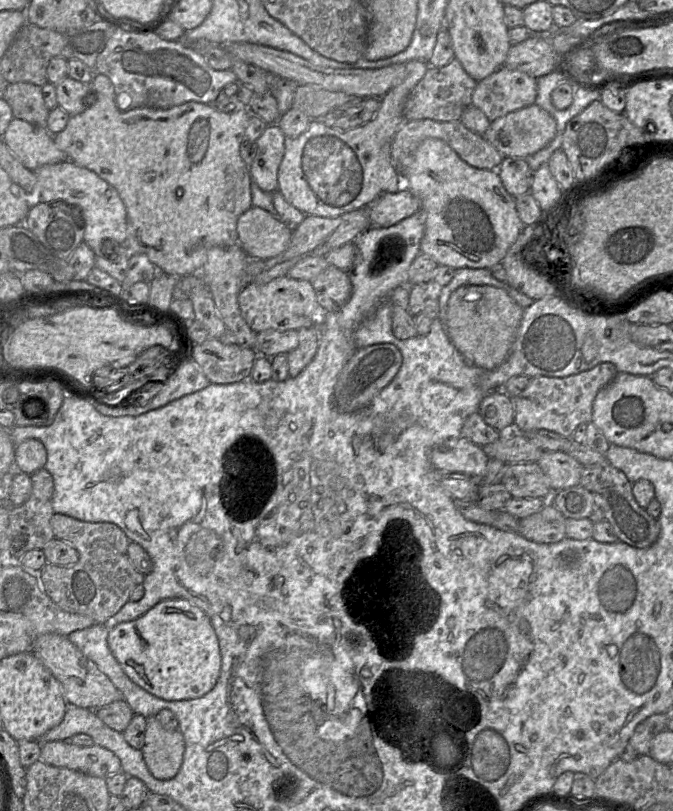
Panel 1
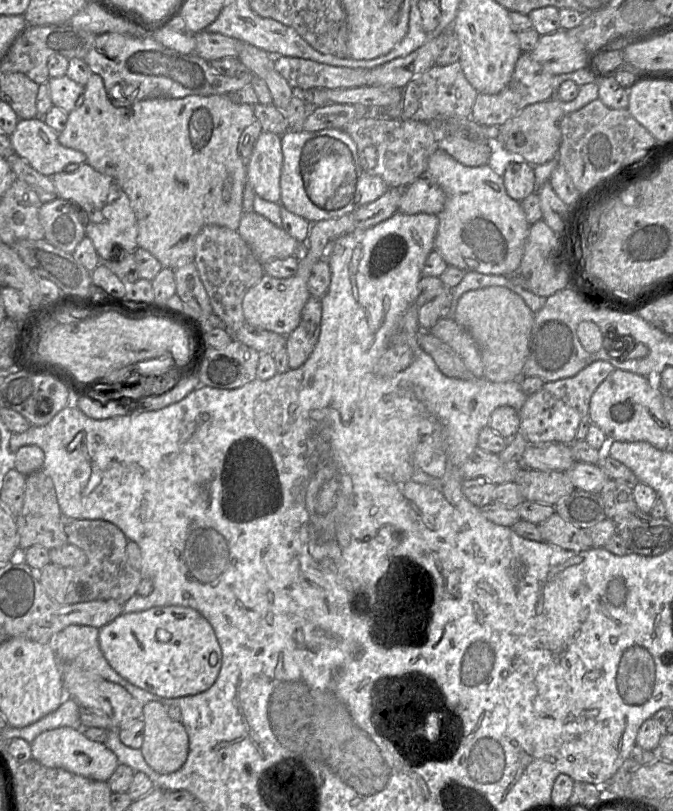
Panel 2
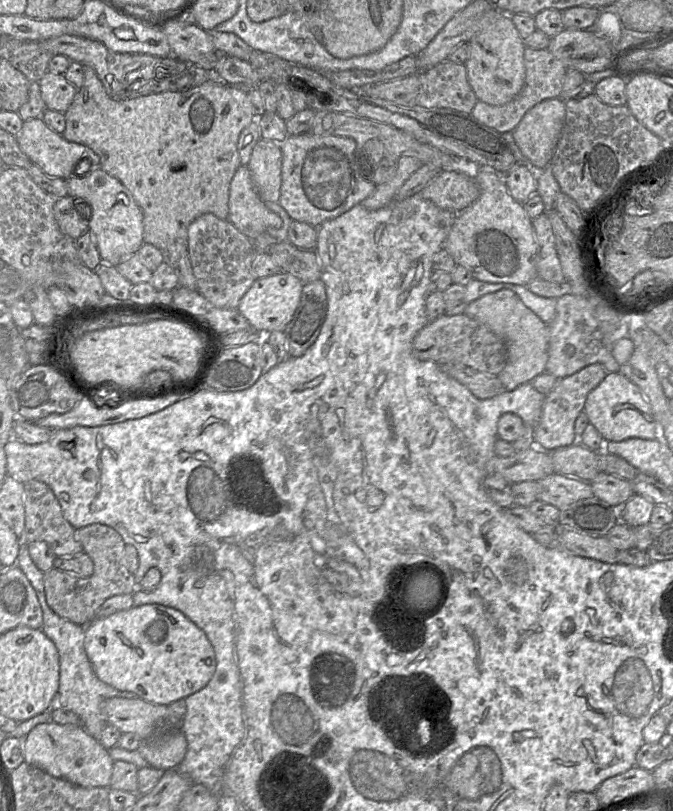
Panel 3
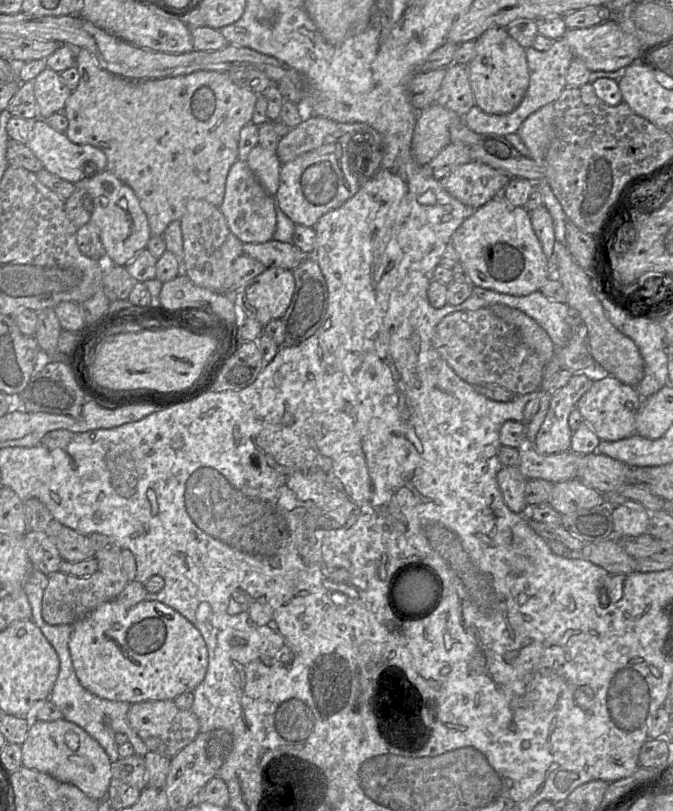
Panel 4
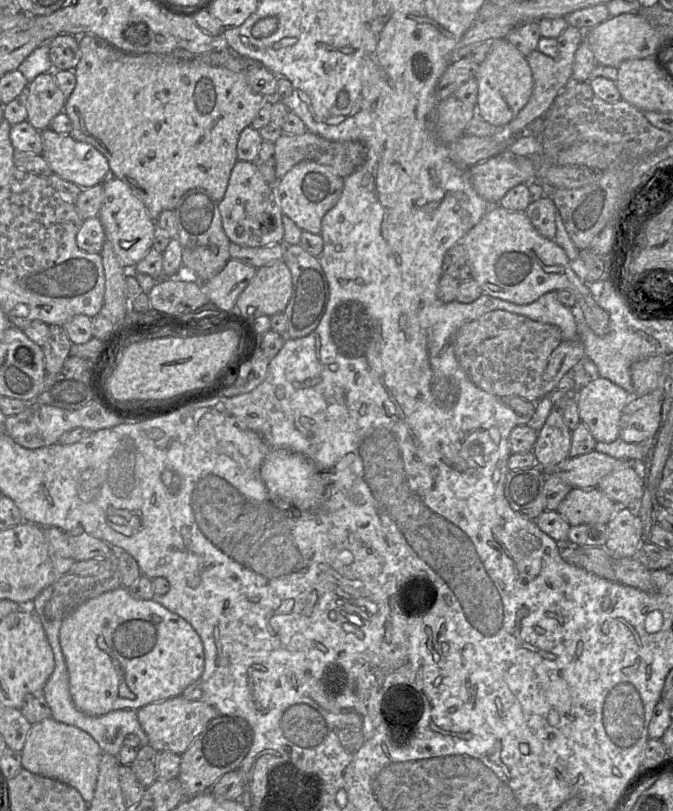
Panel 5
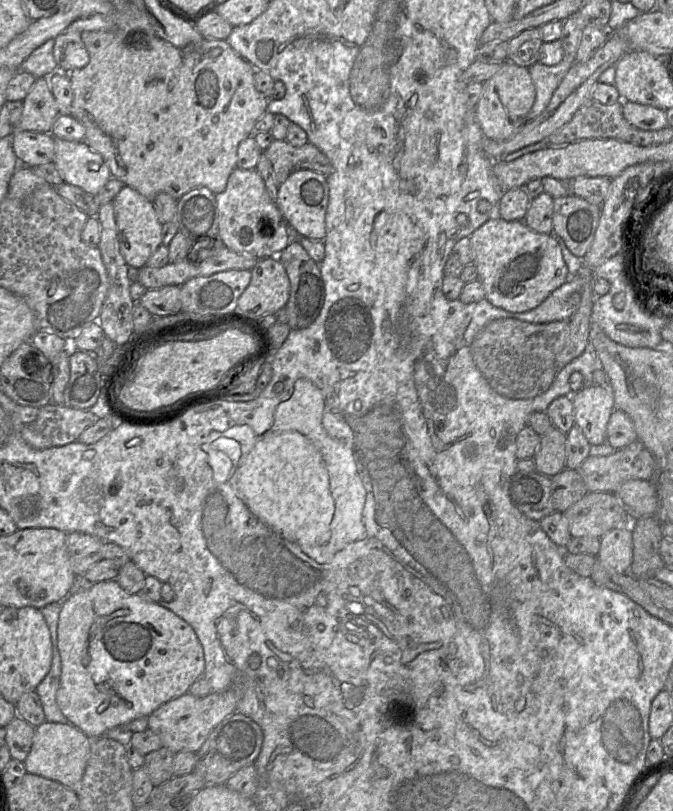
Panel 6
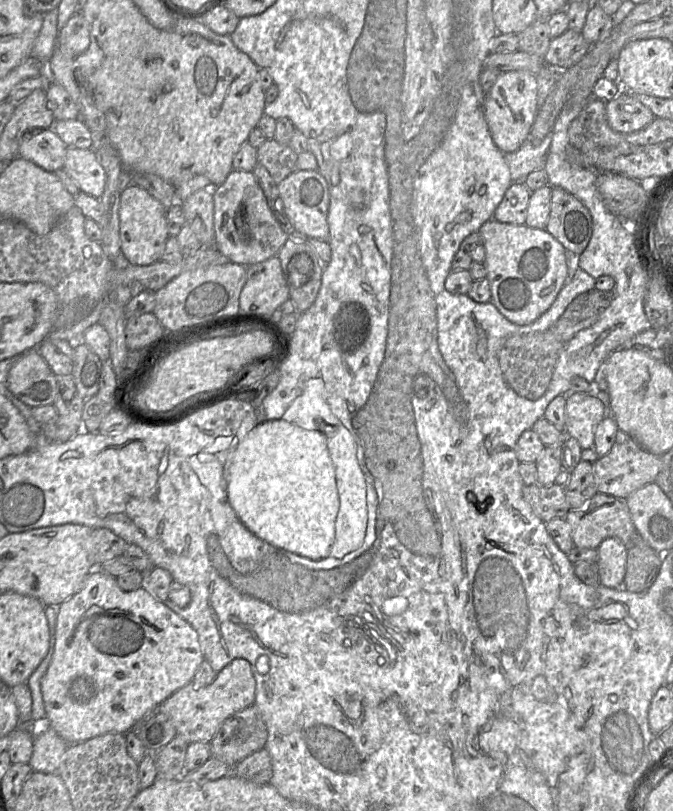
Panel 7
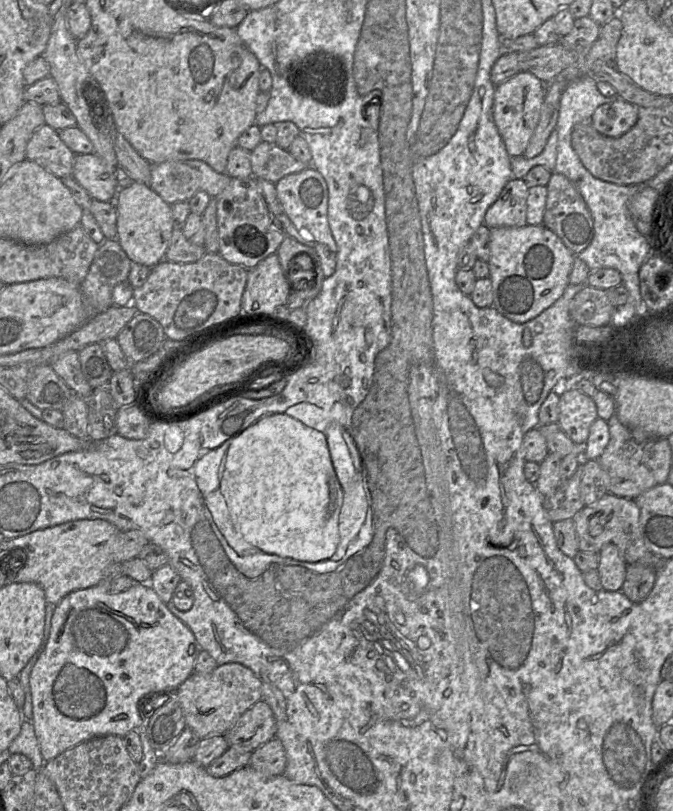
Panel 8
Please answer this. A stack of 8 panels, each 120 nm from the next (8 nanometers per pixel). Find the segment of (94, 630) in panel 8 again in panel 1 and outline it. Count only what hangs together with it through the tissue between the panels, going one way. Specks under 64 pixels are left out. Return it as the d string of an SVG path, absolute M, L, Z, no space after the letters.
M182 598L160 601L142 616L109 627L108 647L128 678L150 694L167 701L204 696L216 684L221 670L218 638L208 616Z

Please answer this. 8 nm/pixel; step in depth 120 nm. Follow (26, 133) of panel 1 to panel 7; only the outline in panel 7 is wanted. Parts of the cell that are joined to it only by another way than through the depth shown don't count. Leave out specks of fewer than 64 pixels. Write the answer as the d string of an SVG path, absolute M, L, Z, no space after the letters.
M68 147L64 170L77 183L81 192L100 198L106 185L106 174L92 149Z

